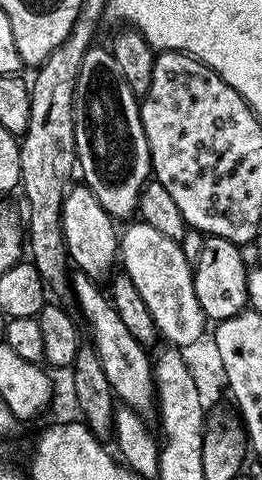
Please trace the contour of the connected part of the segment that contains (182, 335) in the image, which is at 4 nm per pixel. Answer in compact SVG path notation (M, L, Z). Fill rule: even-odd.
M135 221L127 226L131 225L132 227L122 228L121 231L119 255L121 256L121 267L123 263L122 270L133 281L133 285L137 285L137 293L141 293L141 301L145 301L145 305L149 305L149 313L153 317L160 336L164 340L168 339L166 342L176 348L192 344L205 334L205 327L203 327L205 316L197 301L193 265L185 257L180 240L165 237L165 233L161 233L161 229L153 229L153 225L142 221Z

